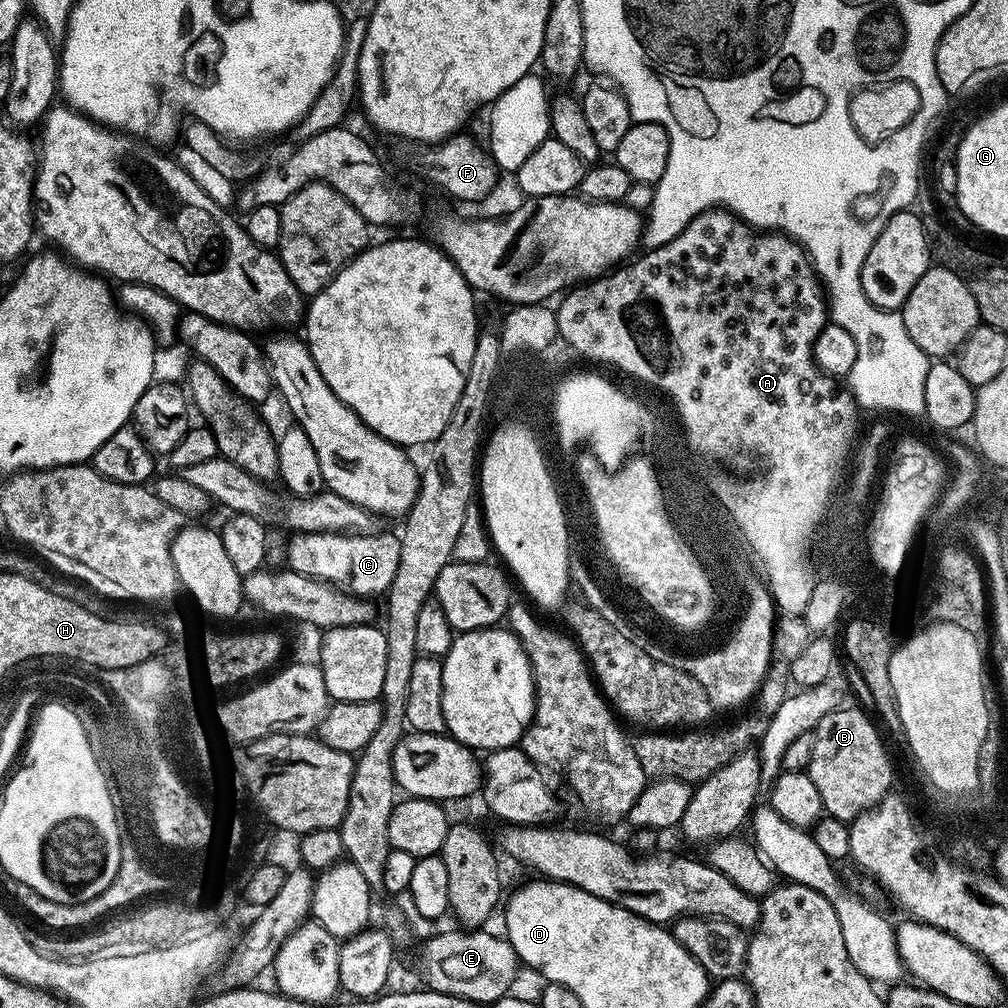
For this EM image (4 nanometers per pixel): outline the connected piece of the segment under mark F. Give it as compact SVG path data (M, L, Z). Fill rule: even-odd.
M457 134L449 140L427 146L415 142L396 142L393 143L396 145L392 148L392 156L402 167L417 172L422 179L429 180L432 184L437 184L456 200L484 200L496 188L496 161L483 147L480 149L470 137L464 135Z

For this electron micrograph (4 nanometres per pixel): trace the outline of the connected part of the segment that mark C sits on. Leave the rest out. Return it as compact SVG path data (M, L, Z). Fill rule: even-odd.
M387 530L375 534L353 534L351 532L298 532L291 537L288 544L287 567L298 574L312 576L326 584L342 586L344 591L353 596L376 598L376 595L387 593L390 582L394 582L394 574L398 571L398 554L400 553L399 535L391 536Z

